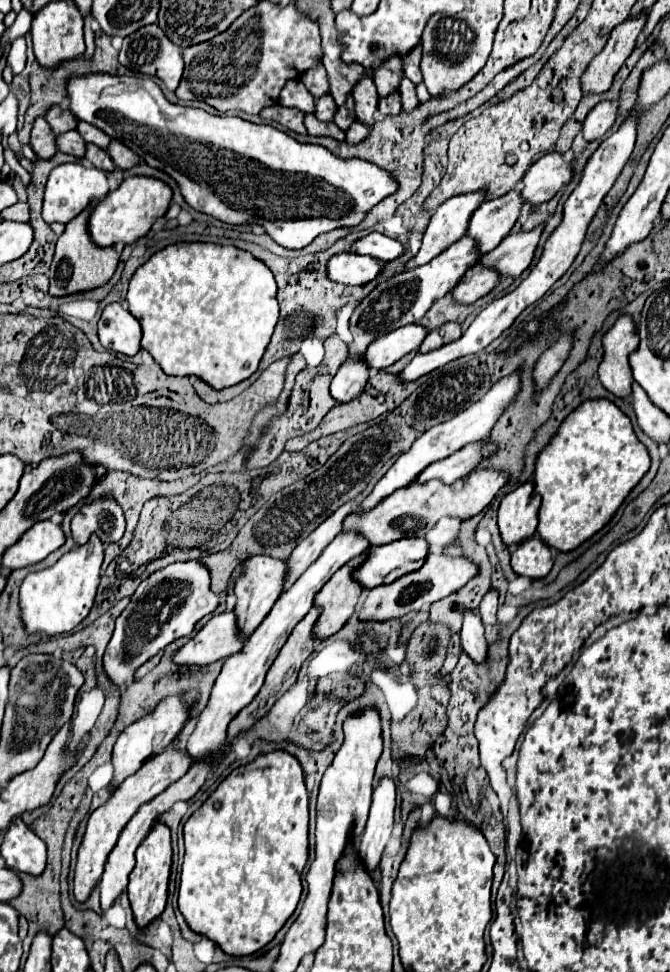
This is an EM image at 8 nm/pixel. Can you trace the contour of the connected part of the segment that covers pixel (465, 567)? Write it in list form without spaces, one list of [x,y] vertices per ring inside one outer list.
[[[428,553],[424,565],[418,571],[406,573],[404,577],[400,577],[400,581],[392,581],[392,585],[380,585],[376,589],[370,589],[368,599],[360,611],[360,619],[376,619],[376,621],[386,621],[392,617],[400,617],[406,615],[410,611],[418,611],[424,603],[434,603],[440,601],[444,597],[448,597],[448,593],[454,593],[456,589],[462,589],[470,579],[474,579],[478,573],[478,565],[474,561],[470,561],[468,557],[460,555],[460,557],[452,557],[446,553]]]

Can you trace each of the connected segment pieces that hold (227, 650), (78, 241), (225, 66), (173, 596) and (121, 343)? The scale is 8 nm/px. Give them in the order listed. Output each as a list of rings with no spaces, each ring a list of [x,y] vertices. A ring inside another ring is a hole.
[[[232,611],[214,615],[186,645],[182,645],[172,661],[176,665],[208,665],[220,657],[240,651],[244,639],[238,635],[236,617]]]
[[[88,205],[80,215],[76,215],[72,221],[66,223],[64,233],[58,237],[56,243],[56,255],[50,267],[50,293],[52,295],[70,295],[70,293],[78,293],[78,291],[86,291],[86,289],[94,289],[104,285],[118,263],[118,251],[114,245],[110,247],[100,247],[92,241],[92,235],[88,233],[88,219],[92,215],[94,205]]]
[[[260,1],[248,11],[244,11],[224,33],[216,35],[210,41],[184,49],[186,67],[184,67],[182,81],[176,89],[176,95],[182,101],[192,101],[192,99],[204,101],[222,113],[240,109],[240,111],[258,115],[266,105],[274,105],[274,101],[278,103],[280,89],[288,79],[300,79],[302,73],[310,69],[320,57],[322,57],[322,49],[320,49],[318,23],[298,13],[294,5],[278,9],[268,1]]]
[[[200,561],[172,563],[148,579],[144,579],[130,603],[116,619],[114,635],[104,653],[104,671],[116,687],[126,687],[134,681],[136,669],[154,657],[160,649],[172,643],[178,637],[190,635],[194,625],[204,617],[216,611],[224,597],[210,591],[210,575],[206,565]]]
[[[110,303],[104,307],[98,321],[98,337],[108,351],[134,355],[140,349],[140,335],[140,323],[126,309],[126,303]]]

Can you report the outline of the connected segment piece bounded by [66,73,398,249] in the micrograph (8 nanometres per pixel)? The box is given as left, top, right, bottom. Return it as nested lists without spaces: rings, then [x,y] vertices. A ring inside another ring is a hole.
[[[110,73],[72,75],[68,79],[66,91],[70,111],[78,119],[100,127],[114,139],[124,141],[124,145],[138,153],[138,157],[148,165],[158,167],[174,177],[180,183],[182,195],[190,207],[230,225],[256,221],[264,225],[266,233],[276,243],[290,249],[306,247],[316,235],[336,227],[358,225],[378,201],[394,193],[398,187],[388,171],[372,165],[370,161],[358,157],[336,157],[322,145],[300,143],[270,125],[256,125],[232,115],[210,115],[198,107],[174,105],[164,97],[160,87],[150,77],[138,79]],[[318,217],[326,217],[328,221],[300,221]]]

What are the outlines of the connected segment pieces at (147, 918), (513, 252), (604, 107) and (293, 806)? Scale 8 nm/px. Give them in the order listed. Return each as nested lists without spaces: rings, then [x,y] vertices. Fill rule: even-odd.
[[[156,821],[152,831],[146,835],[146,839],[140,843],[136,851],[136,865],[130,873],[128,883],[128,899],[134,911],[134,919],[138,927],[148,925],[152,919],[160,917],[160,913],[166,907],[168,897],[168,877],[170,877],[170,865],[172,865],[172,843],[170,843],[170,829],[166,823]]]
[[[536,227],[528,233],[510,233],[506,235],[500,245],[480,257],[480,265],[494,269],[500,275],[508,275],[512,279],[520,277],[520,273],[530,265],[542,227]]]
[[[602,101],[602,103],[598,103],[588,113],[588,117],[582,123],[582,135],[584,135],[584,139],[586,141],[602,139],[604,133],[614,125],[616,111],[618,111],[616,101]]]
[[[270,751],[234,769],[184,825],[186,853],[178,909],[190,929],[206,935],[230,955],[250,955],[270,943],[302,895],[302,887],[296,889],[296,875],[302,875],[310,857],[308,819],[304,771],[292,753]]]

